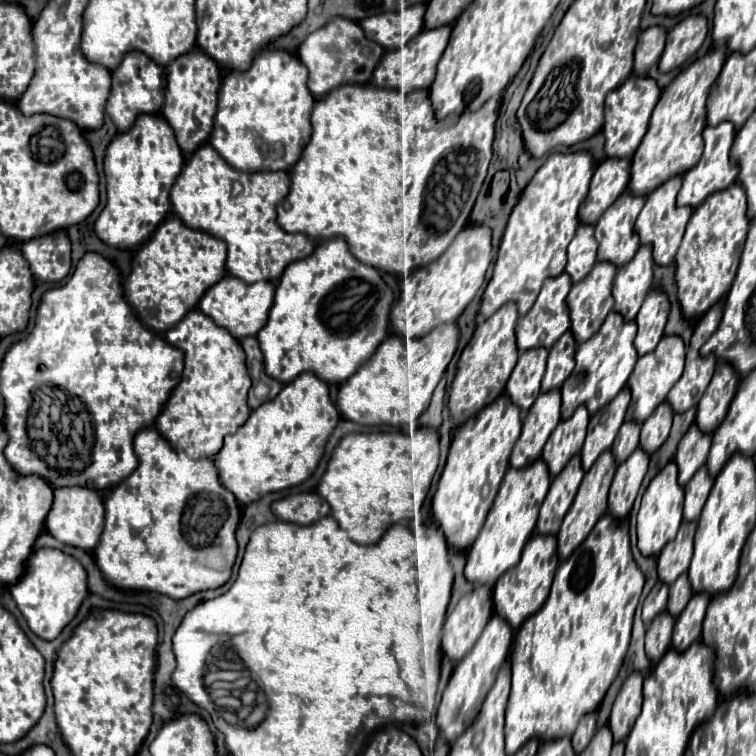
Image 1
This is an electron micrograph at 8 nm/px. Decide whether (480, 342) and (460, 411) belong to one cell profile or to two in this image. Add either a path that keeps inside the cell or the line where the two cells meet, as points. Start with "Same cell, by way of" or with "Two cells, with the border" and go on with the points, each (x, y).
Same cell, by way of (458, 391), (456, 408)

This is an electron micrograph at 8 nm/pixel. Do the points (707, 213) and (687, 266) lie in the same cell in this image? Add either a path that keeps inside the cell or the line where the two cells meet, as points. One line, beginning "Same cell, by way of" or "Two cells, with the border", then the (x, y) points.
Same cell, by way of (689, 235), (681, 260)

